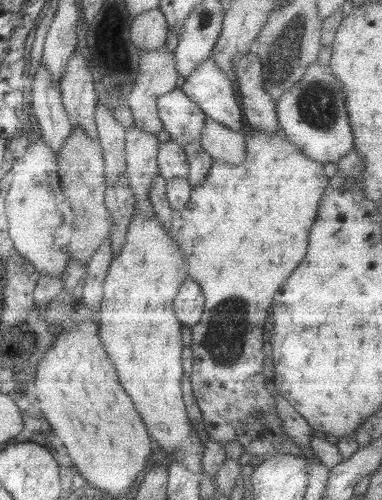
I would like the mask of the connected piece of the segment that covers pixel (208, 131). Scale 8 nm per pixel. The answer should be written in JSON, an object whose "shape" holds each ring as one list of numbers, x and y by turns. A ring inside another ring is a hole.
{"shape":[[204,118,198,142,213,161,240,164,246,154,243,133,223,127,210,118]]}

